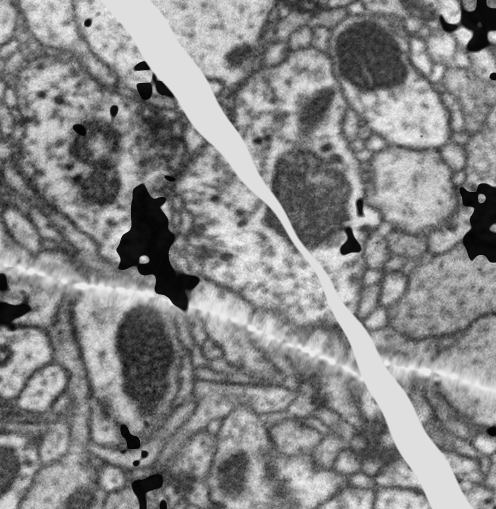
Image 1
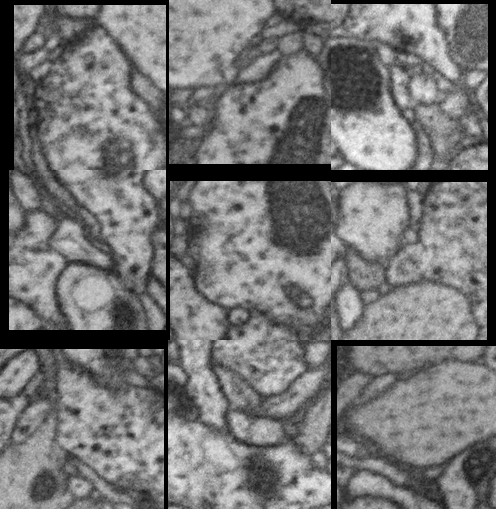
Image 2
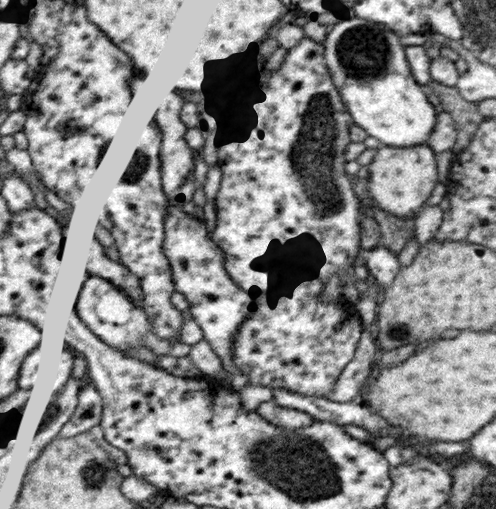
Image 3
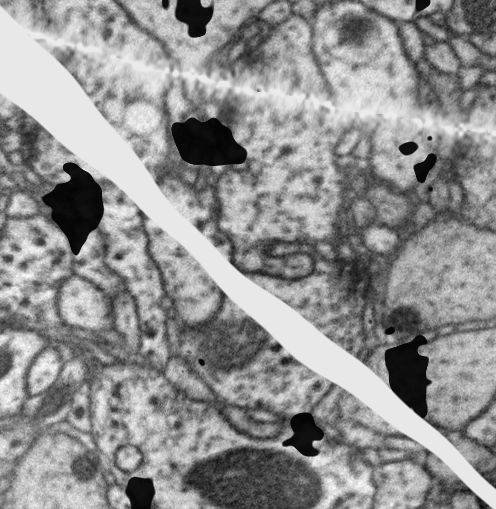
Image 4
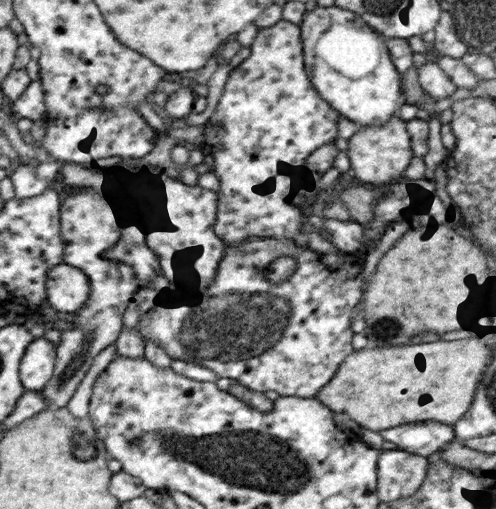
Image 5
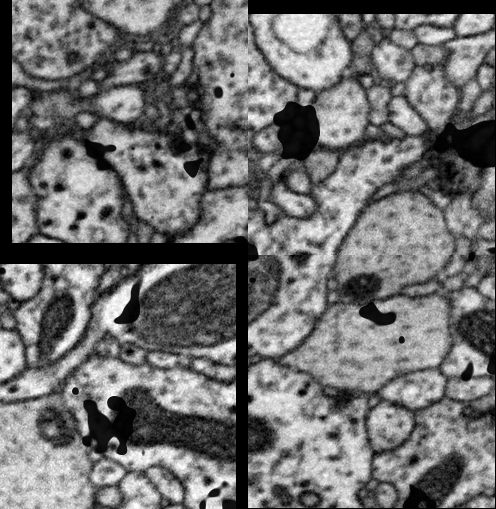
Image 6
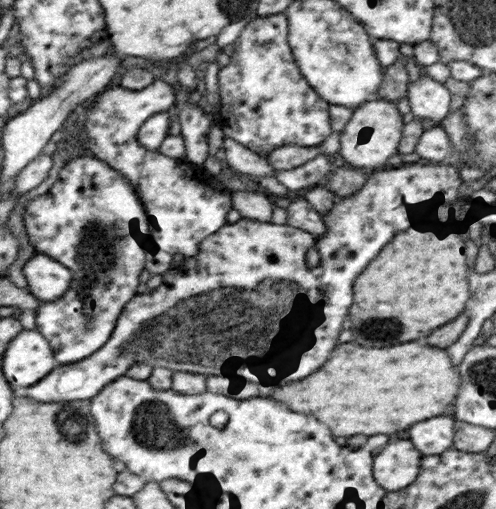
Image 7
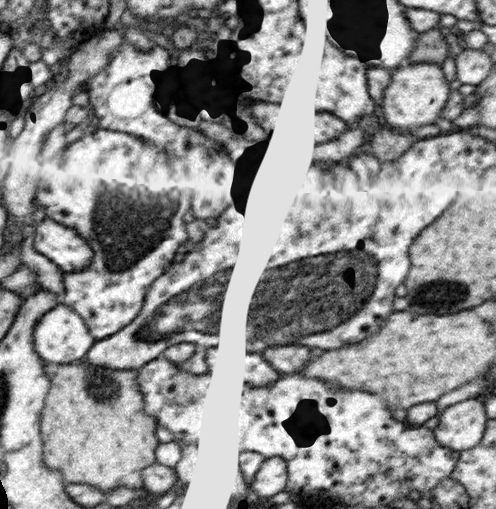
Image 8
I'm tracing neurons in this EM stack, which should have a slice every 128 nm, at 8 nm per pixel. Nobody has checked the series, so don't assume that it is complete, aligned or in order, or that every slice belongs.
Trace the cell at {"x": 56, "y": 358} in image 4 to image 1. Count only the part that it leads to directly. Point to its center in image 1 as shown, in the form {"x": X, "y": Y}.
{"x": 45, "y": 390}

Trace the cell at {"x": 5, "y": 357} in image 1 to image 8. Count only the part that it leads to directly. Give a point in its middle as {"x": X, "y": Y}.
{"x": 11, "y": 387}

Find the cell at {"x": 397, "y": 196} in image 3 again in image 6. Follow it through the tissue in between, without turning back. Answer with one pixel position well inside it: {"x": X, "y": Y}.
{"x": 337, "y": 120}

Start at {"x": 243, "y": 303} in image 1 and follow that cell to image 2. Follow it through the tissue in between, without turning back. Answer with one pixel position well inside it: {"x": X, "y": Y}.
{"x": 198, "y": 325}

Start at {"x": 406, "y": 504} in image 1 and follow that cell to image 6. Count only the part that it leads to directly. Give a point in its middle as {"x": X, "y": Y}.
{"x": 390, "y": 425}

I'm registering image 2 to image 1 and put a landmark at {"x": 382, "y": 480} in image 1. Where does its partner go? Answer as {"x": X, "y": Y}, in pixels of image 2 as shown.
{"x": 354, "y": 496}

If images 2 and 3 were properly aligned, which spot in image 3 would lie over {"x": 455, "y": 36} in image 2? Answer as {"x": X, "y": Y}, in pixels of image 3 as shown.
{"x": 474, "y": 9}

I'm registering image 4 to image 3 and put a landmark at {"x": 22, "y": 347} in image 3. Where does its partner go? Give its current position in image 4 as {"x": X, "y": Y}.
{"x": 33, "y": 356}

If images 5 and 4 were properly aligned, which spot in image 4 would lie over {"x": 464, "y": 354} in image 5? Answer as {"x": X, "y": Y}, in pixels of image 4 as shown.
{"x": 476, "y": 348}

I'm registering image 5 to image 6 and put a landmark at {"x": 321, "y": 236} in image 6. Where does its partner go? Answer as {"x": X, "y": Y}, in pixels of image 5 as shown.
{"x": 348, "y": 261}

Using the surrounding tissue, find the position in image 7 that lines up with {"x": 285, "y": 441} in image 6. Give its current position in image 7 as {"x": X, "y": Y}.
{"x": 293, "y": 477}

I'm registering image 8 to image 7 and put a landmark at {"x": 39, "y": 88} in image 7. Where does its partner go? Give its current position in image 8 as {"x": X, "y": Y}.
{"x": 60, "y": 68}

